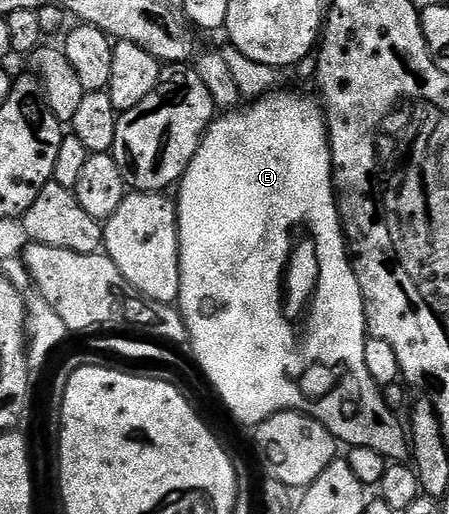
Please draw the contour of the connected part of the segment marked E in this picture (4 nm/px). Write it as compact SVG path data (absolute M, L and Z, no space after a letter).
M272 91L266 93L265 96L256 100L250 100L248 103L242 104L240 107L232 111L225 111L214 120L209 126L209 131L205 138L202 139L200 147L195 151L195 159L191 159L191 163L187 167L185 176L179 182L179 188L175 193L177 203L177 230L179 231L179 271L181 272L181 282L179 283L179 295L176 304L179 306L185 326L189 332L188 345L194 349L197 359L201 360L201 365L205 365L208 377L213 377L217 389L221 389L223 400L229 401L232 409L237 409L237 417L245 417L245 421L258 421L261 425L267 418L276 413L282 413L284 409L295 409L299 413L305 413L309 417L321 421L331 431L331 435L337 438L338 442L344 443L346 446L352 447L371 447L371 451L379 451L379 455L383 455L390 462L401 463L410 456L411 445L407 440L407 429L401 426L401 421L396 412L387 407L385 402L385 394L371 379L371 371L367 371L367 363L363 356L363 347L367 340L367 326L365 324L365 300L361 294L359 287L359 279L355 279L355 271L353 270L353 262L350 258L348 248L345 243L345 231L341 228L341 212L337 209L337 195L333 188L333 160L331 159L331 151L329 150L329 128L325 125L325 110L320 104L317 105L309 97L304 97L301 93L279 93L280 91Z

